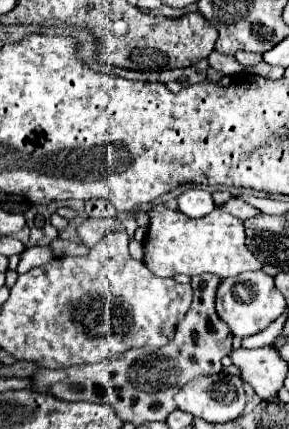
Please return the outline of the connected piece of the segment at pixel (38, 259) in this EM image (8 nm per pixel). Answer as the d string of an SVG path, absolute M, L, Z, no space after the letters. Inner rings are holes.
M49 246L27 248L21 253L17 273L27 273L29 269L33 269L37 265L45 265L51 259L53 259L53 253Z

